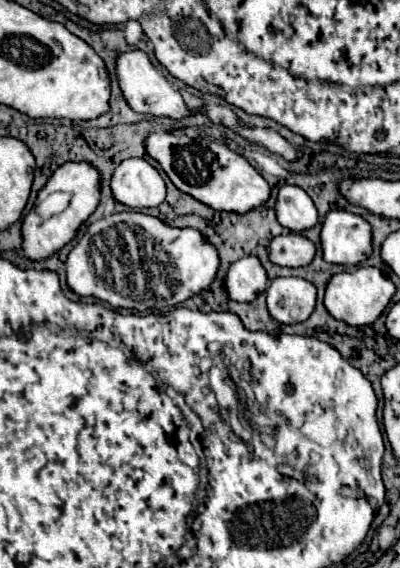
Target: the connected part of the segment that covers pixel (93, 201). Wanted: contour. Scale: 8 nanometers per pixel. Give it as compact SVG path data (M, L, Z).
M66 162L62 166L58 166L54 170L54 174L50 176L50 180L46 182L46 186L40 190L38 198L46 198L50 192L54 190L70 190L72 192L72 202L68 206L68 210L64 210L60 216L52 216L52 218L42 218L36 214L36 210L32 208L22 224L22 236L24 236L24 250L26 256L32 260L44 260L48 258L52 252L60 250L64 244L68 244L78 228L88 220L88 216L98 208L100 204L100 172L90 164L90 162Z

